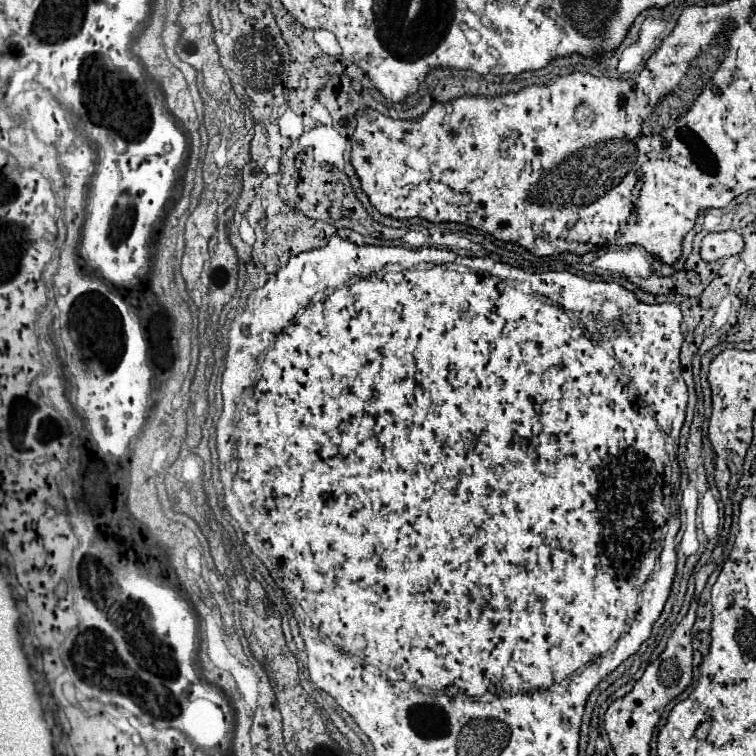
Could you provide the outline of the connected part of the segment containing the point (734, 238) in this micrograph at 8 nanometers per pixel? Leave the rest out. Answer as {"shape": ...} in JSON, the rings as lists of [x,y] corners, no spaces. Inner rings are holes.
{"shape":[[[726,230],[726,232],[712,232],[706,234],[702,240],[702,258],[708,262],[726,258],[726,256],[738,256],[744,250],[744,240],[738,232]]]}

